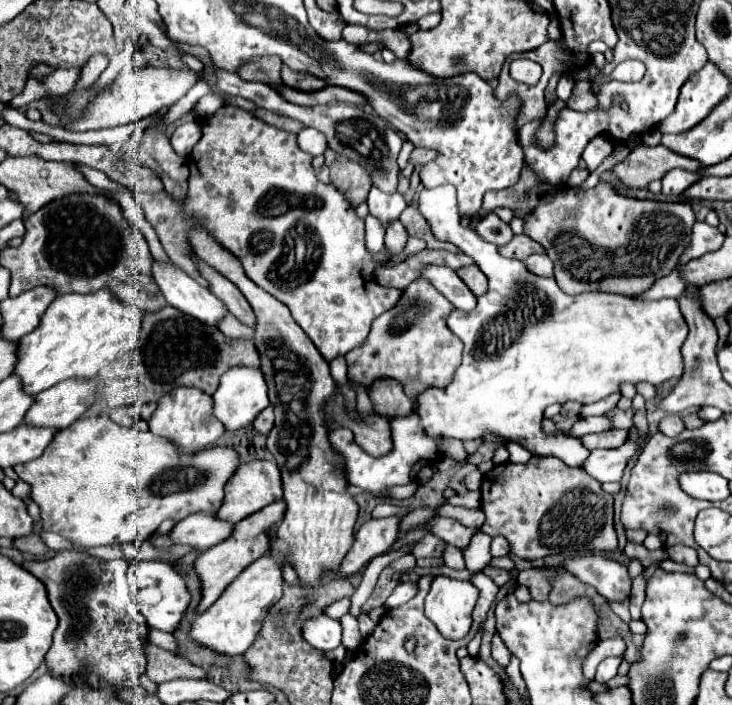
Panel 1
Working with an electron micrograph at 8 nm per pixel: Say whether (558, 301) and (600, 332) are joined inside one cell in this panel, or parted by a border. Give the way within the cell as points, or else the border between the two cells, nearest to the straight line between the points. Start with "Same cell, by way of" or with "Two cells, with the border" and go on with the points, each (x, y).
Same cell, by way of (562, 315)

